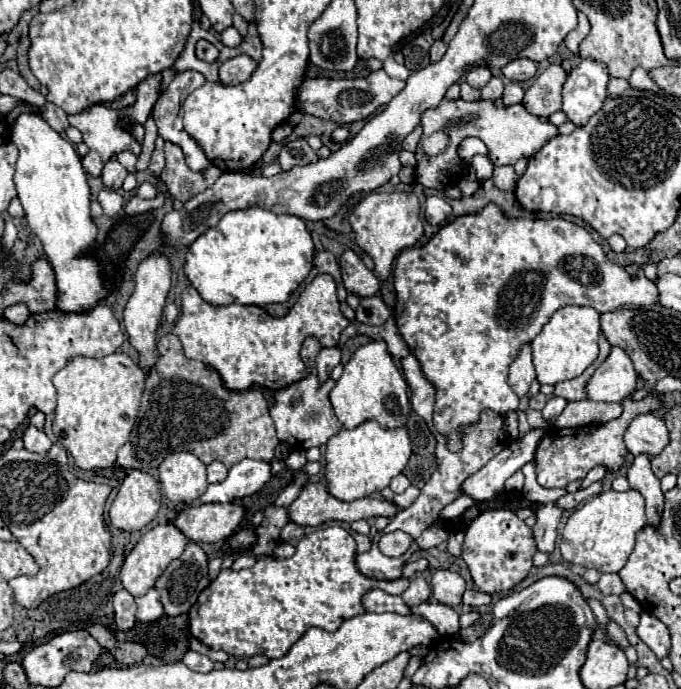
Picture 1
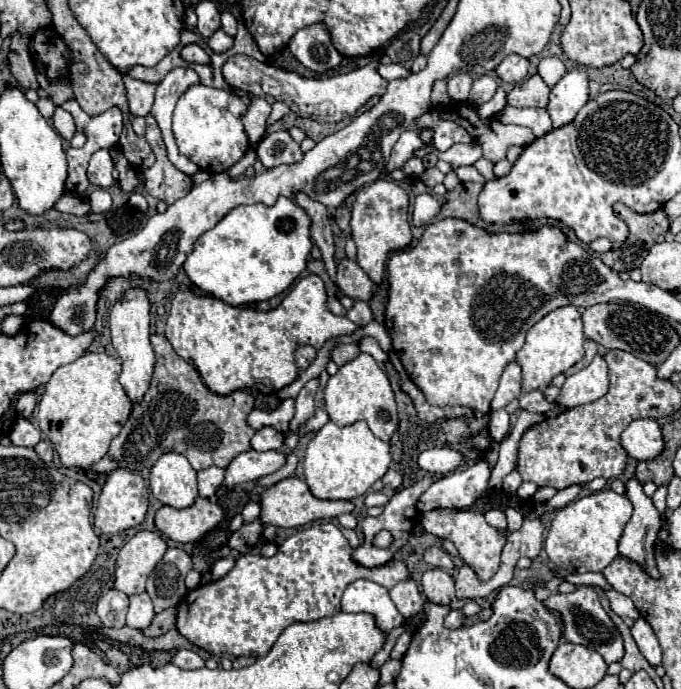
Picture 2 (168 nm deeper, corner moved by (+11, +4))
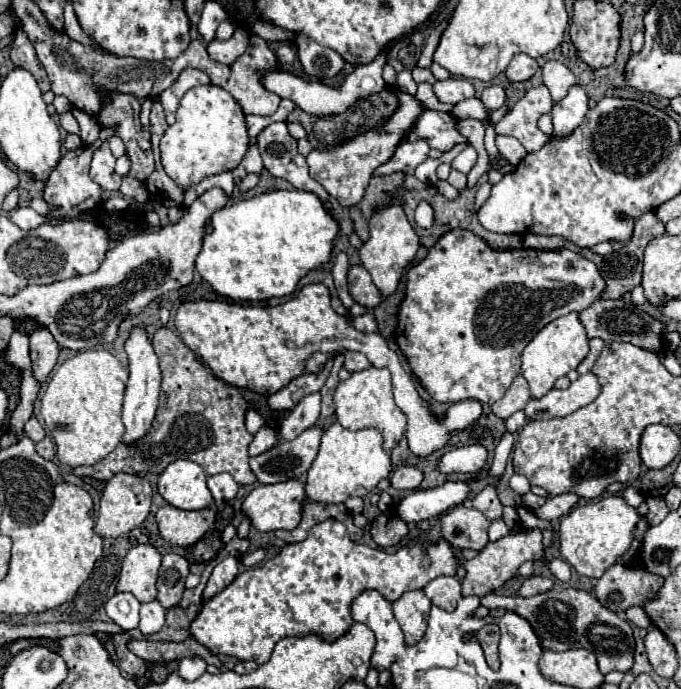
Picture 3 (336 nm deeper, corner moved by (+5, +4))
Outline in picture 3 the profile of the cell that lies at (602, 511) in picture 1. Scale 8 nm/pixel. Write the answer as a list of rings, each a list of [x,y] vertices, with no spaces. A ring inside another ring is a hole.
[[[606,495],[602,499],[588,501],[586,505],[574,507],[560,523],[560,557],[568,561],[580,575],[598,579],[630,547],[638,519],[638,511],[620,495]]]

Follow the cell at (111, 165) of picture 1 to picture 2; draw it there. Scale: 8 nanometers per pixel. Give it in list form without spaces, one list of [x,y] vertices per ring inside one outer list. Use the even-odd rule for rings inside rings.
[[[98,149],[92,159],[90,159],[90,165],[88,165],[88,181],[94,183],[96,187],[110,187],[114,183],[112,179],[112,169],[114,169],[114,163],[112,163],[112,157],[108,153],[108,149]]]

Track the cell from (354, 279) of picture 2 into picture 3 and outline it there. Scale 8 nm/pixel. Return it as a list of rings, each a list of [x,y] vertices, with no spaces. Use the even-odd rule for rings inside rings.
[[[362,265],[350,267],[350,271],[348,271],[348,289],[350,289],[350,295],[354,297],[354,301],[368,307],[368,309],[374,309],[382,301],[380,291],[376,289],[376,285],[372,283],[370,273]]]

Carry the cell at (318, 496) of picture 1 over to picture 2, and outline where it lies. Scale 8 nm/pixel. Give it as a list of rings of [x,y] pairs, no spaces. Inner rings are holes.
[[[298,477],[282,479],[276,485],[264,489],[258,503],[260,503],[260,521],[264,525],[276,525],[276,527],[300,527],[300,525],[306,525],[306,523],[316,521],[316,519],[330,519],[330,517],[338,517],[342,513],[352,513],[354,511],[354,505],[350,501],[322,501],[322,499],[316,499],[310,493],[306,481],[302,481]]]

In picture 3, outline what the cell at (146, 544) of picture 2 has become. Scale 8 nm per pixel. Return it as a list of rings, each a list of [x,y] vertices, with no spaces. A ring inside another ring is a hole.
[[[154,545],[132,547],[122,561],[122,571],[116,589],[132,593],[140,603],[154,601],[160,561],[162,555]]]

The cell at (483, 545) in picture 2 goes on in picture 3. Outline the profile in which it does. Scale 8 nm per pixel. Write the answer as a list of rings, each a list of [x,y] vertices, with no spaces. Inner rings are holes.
[[[458,505],[450,509],[440,519],[442,537],[458,549],[480,551],[488,545],[488,525],[490,521],[482,511],[470,505]]]

